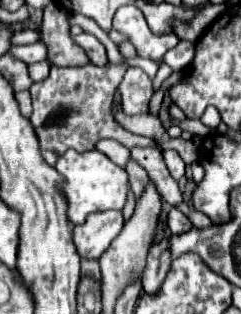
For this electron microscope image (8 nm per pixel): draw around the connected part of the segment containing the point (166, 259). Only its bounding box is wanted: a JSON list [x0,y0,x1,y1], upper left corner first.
[143,236,171,294]

